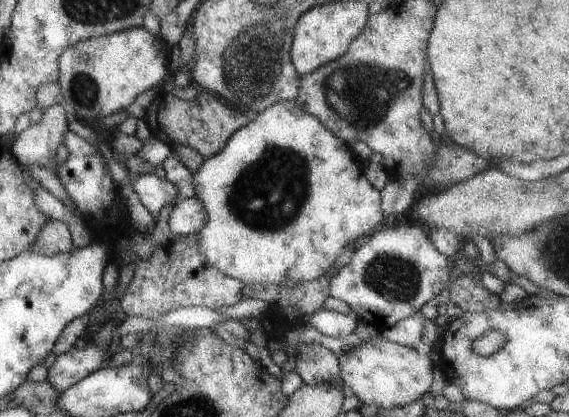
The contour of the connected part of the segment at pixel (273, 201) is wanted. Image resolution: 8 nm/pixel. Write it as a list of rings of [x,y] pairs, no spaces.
[[[280,101],[272,104],[272,106],[268,106],[268,108],[252,115],[251,121],[248,124],[240,127],[228,138],[222,150],[219,150],[211,157],[205,158],[204,162],[198,166],[198,170],[192,173],[193,196],[196,196],[200,200],[200,204],[204,208],[204,214],[206,214],[204,226],[196,232],[198,250],[202,252],[204,260],[208,264],[214,266],[216,270],[220,270],[224,276],[241,280],[244,285],[280,285],[285,279],[297,283],[322,276],[334,264],[334,260],[340,256],[340,252],[350,242],[354,242],[360,236],[369,235],[374,229],[379,227],[379,222],[382,220],[379,192],[364,177],[363,167],[366,164],[367,162],[364,161],[364,164],[360,165],[358,158],[352,156],[344,148],[342,140],[338,140],[336,136],[332,136],[330,132],[326,132],[322,128],[322,124],[318,122],[318,118],[306,114],[293,101]]]

